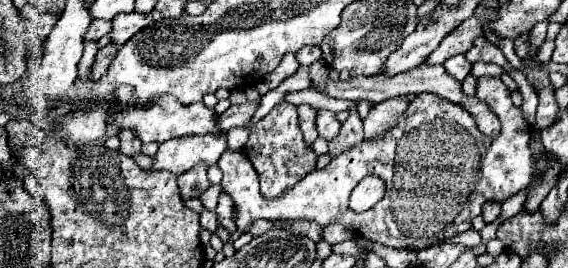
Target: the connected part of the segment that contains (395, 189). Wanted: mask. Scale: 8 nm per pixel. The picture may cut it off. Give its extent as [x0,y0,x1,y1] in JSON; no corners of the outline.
[218,78,534,248]

